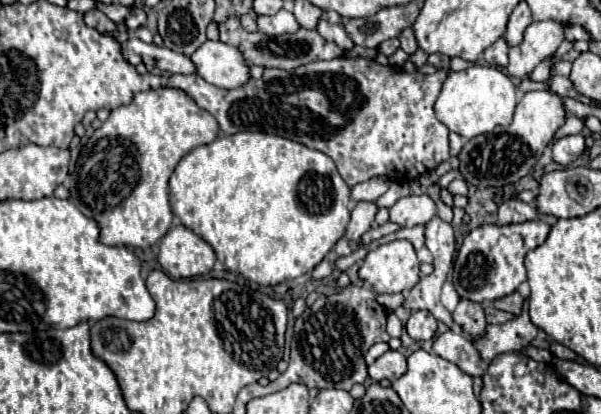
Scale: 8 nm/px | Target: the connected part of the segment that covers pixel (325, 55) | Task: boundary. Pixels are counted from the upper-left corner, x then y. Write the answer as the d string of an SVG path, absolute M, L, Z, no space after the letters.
M229 16L219 24L219 40L237 48L247 66L263 66L263 68L281 68L281 70L295 70L301 64L309 64L313 60L333 60L341 56L341 48L333 42L327 42L317 30L301 28L295 34L283 34L283 36L267 36L261 32L247 32L237 16Z

